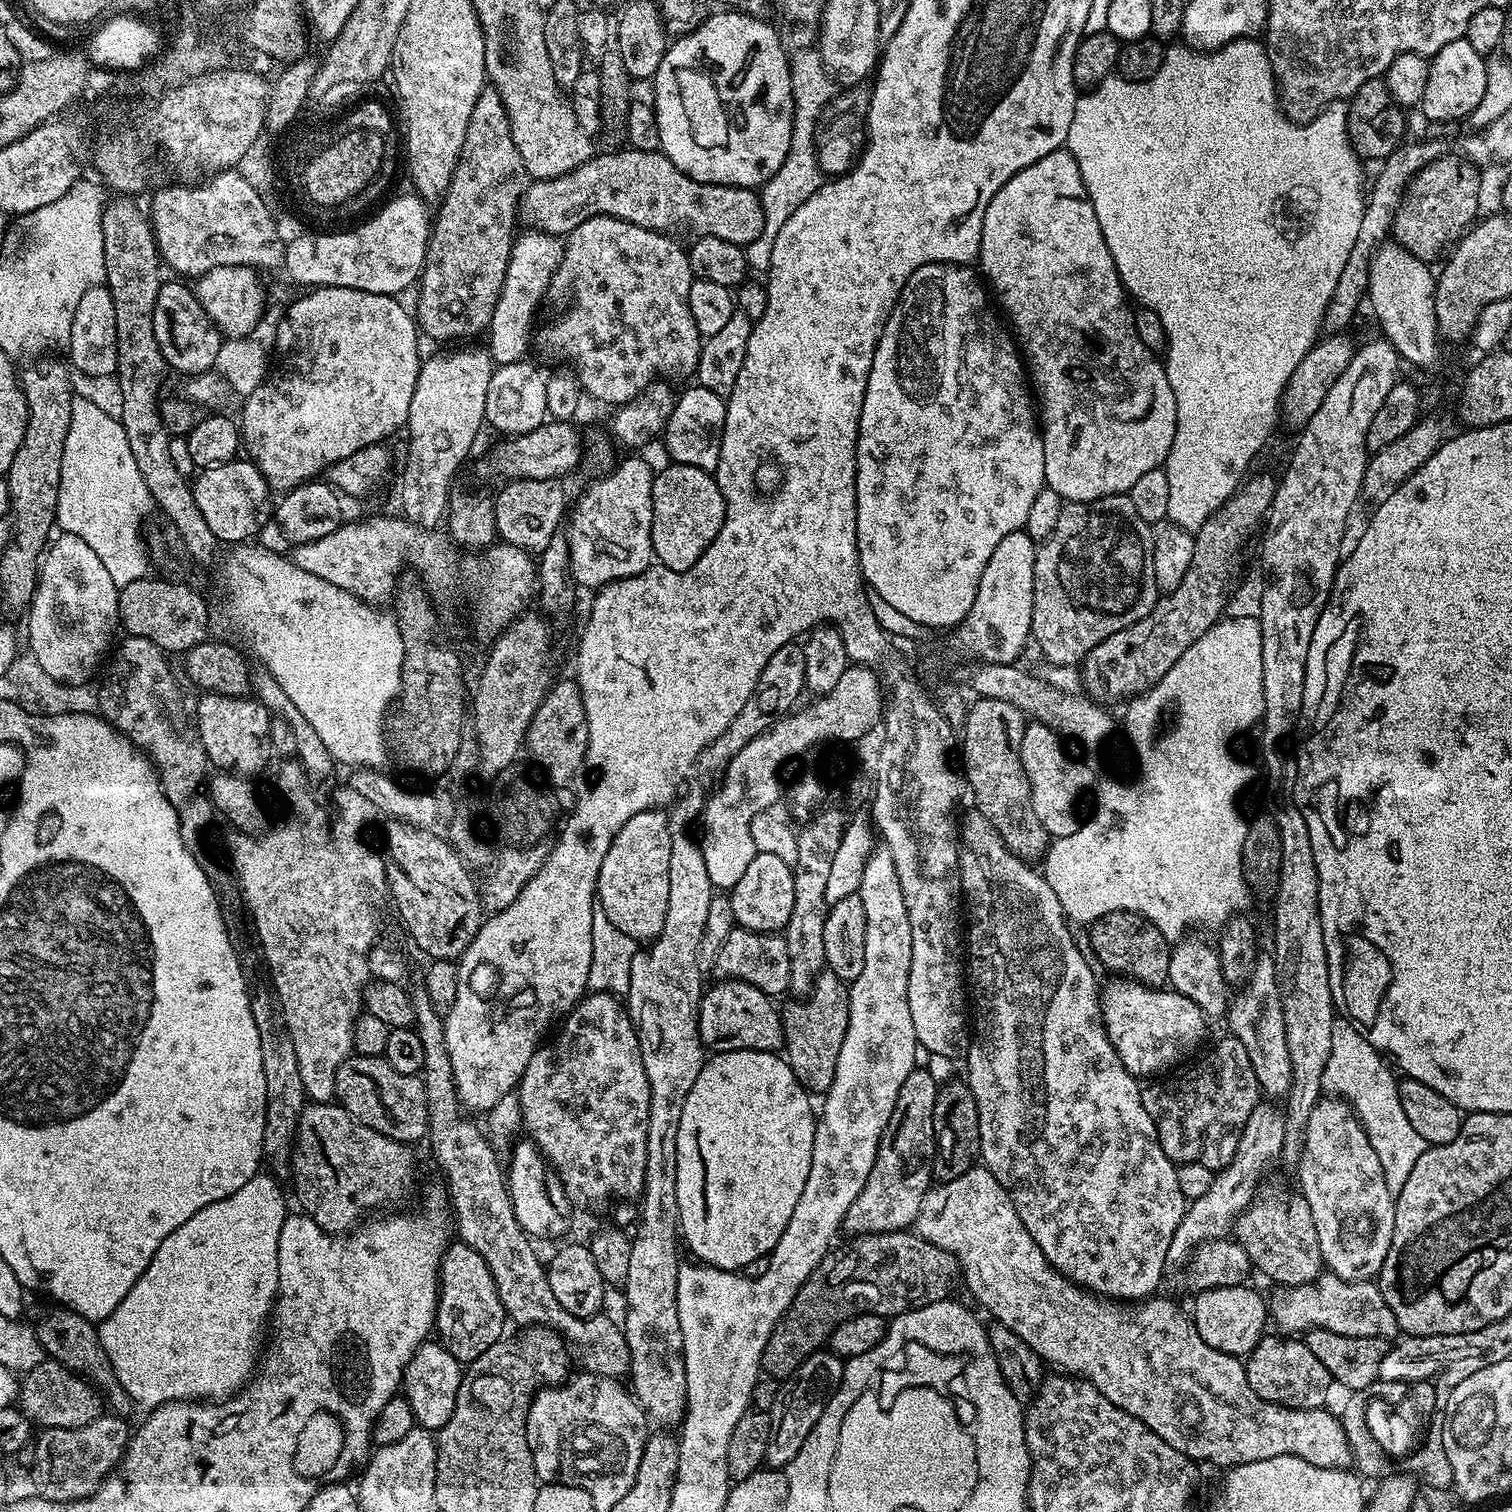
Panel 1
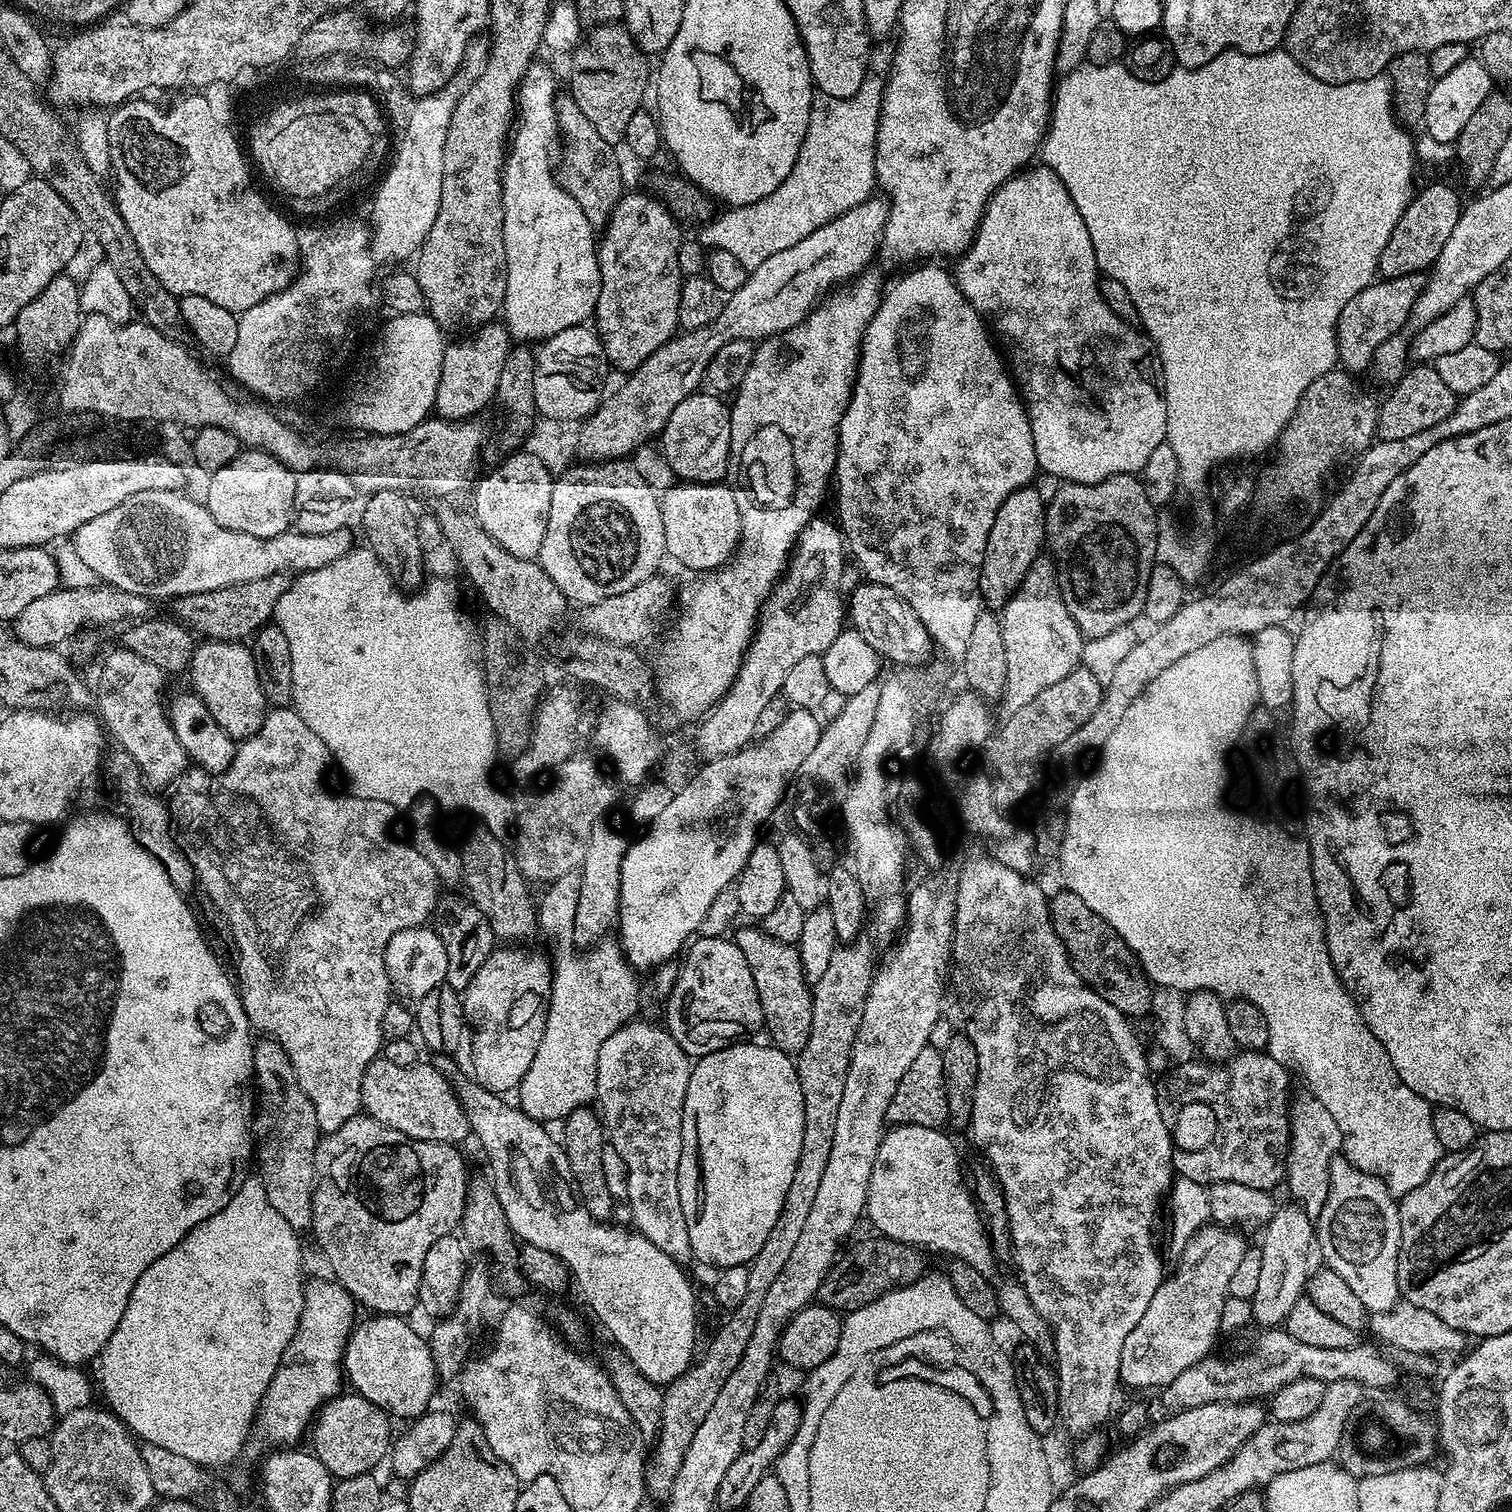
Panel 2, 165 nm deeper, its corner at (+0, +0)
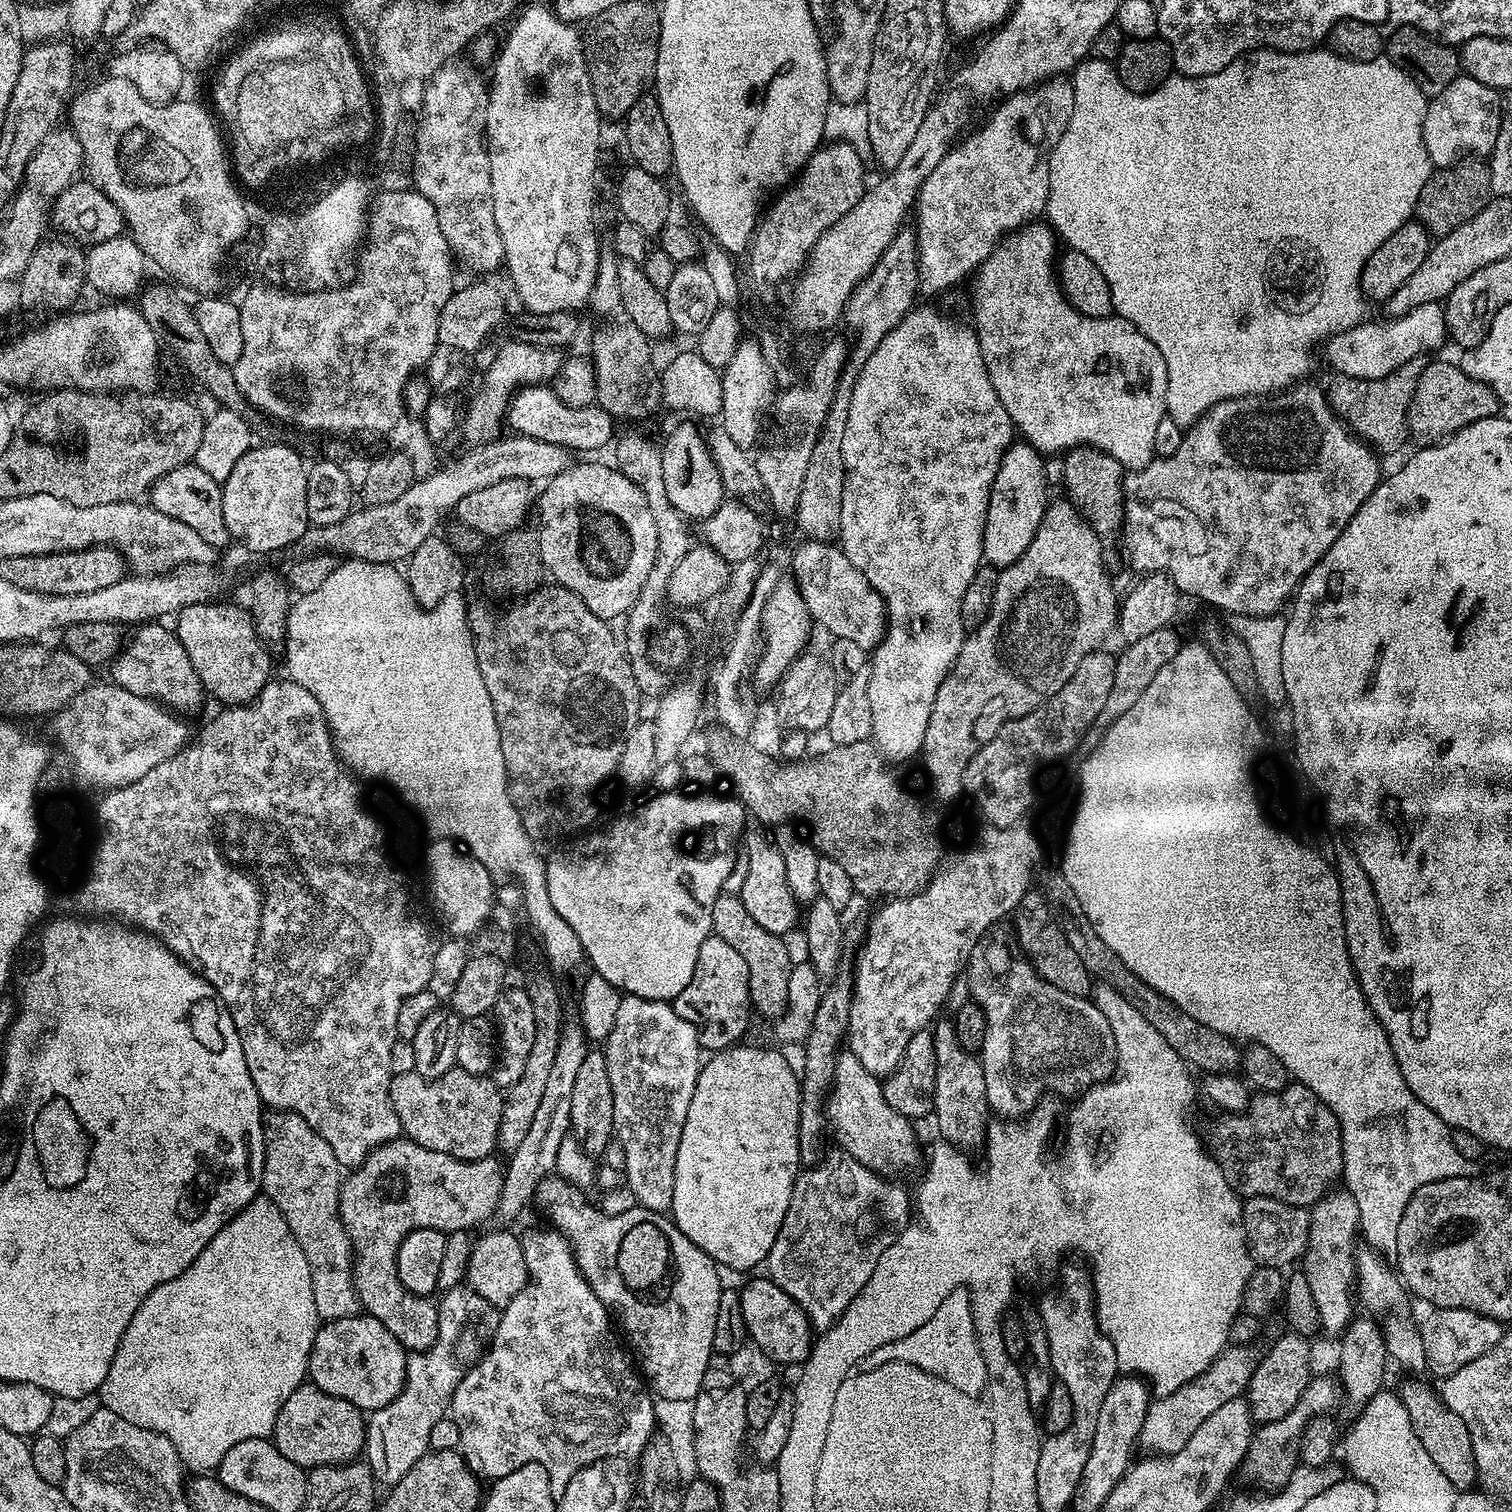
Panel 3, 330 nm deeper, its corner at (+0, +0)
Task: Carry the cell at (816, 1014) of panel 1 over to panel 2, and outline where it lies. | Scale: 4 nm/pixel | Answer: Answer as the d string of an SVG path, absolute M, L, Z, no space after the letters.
M763 927L739 928L735 929L734 939L738 950L746 954L746 962L752 967L754 986L758 986L758 1002L762 1002L767 1039L773 1048L795 1057L810 1037L813 996L813 989L804 979L800 949L796 944L778 942L778 938L766 934Z

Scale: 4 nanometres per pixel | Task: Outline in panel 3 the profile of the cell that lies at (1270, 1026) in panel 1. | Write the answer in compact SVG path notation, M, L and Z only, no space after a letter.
M1336 1190L1325 1194L1318 1203L1311 1205L1310 1211L1308 1248L1302 1257L1302 1271L1306 1282L1310 1282L1314 1306L1318 1306L1321 1329L1339 1337L1354 1319L1352 1300L1354 1304L1356 1254L1360 1231L1358 1202L1354 1202L1347 1190Z

